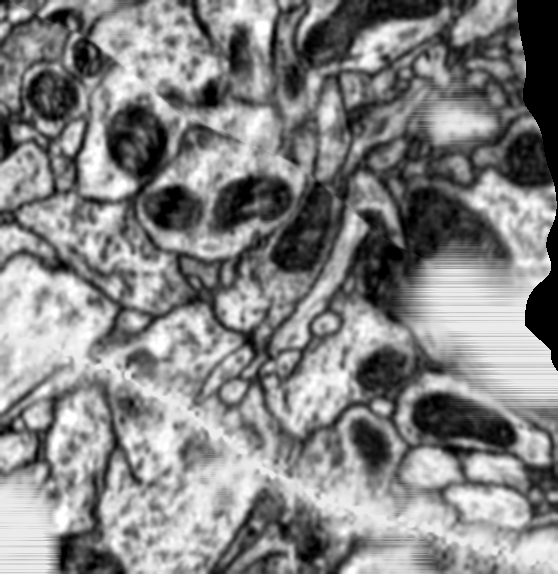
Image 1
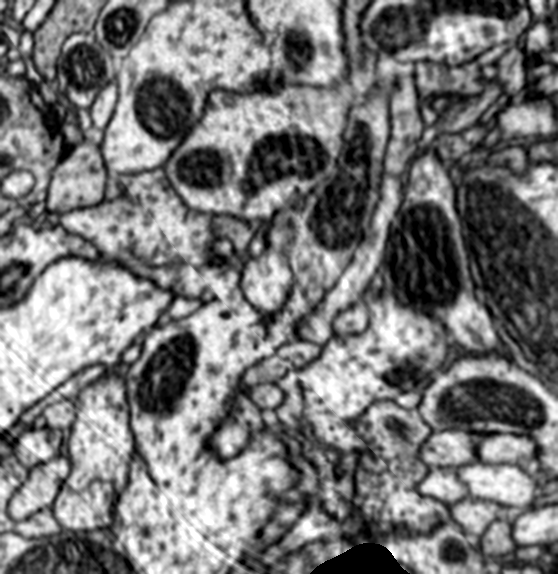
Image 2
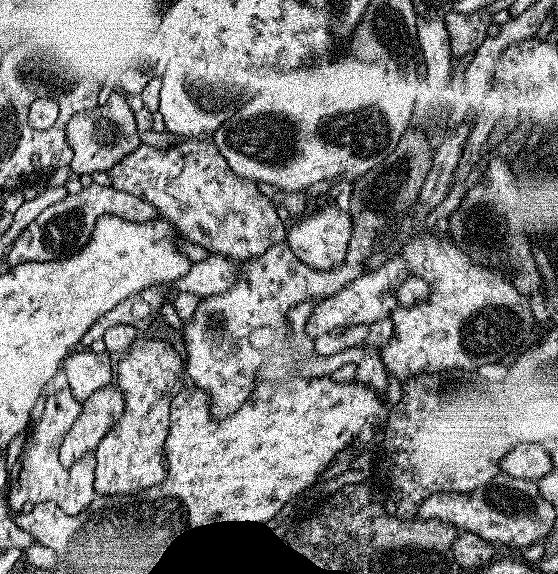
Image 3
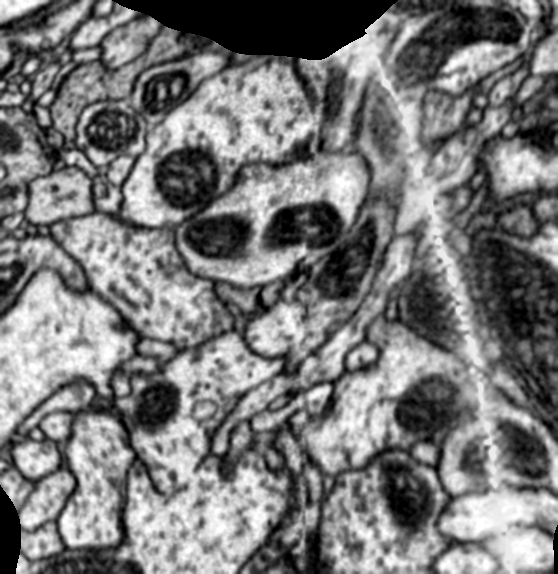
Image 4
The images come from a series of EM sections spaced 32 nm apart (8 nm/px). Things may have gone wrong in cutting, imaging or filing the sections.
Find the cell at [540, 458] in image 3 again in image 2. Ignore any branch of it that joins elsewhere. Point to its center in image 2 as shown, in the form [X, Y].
[444, 485]

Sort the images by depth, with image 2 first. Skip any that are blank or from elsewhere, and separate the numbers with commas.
2, 1, 4, 3

